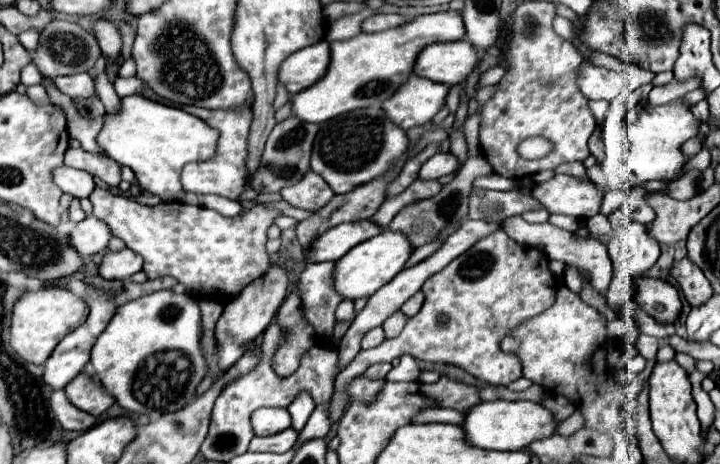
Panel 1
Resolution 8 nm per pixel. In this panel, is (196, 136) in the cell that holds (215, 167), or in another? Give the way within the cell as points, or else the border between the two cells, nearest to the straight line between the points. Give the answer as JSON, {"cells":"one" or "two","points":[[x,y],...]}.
{"cells":"two","points":[[183,168],[190,162],[206,161],[213,158],[217,141],[219,140],[219,132],[217,130],[210,128],[206,122],[188,112]]}

